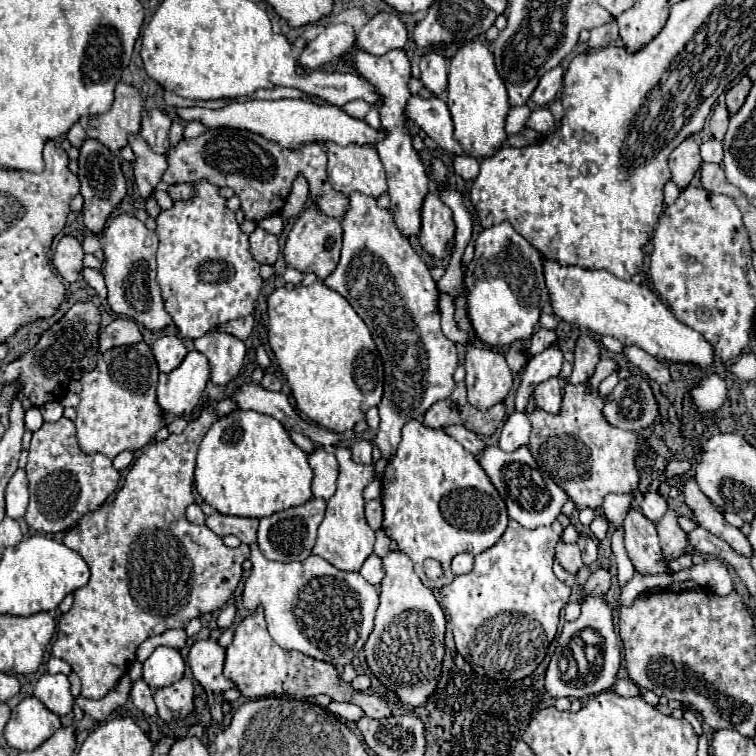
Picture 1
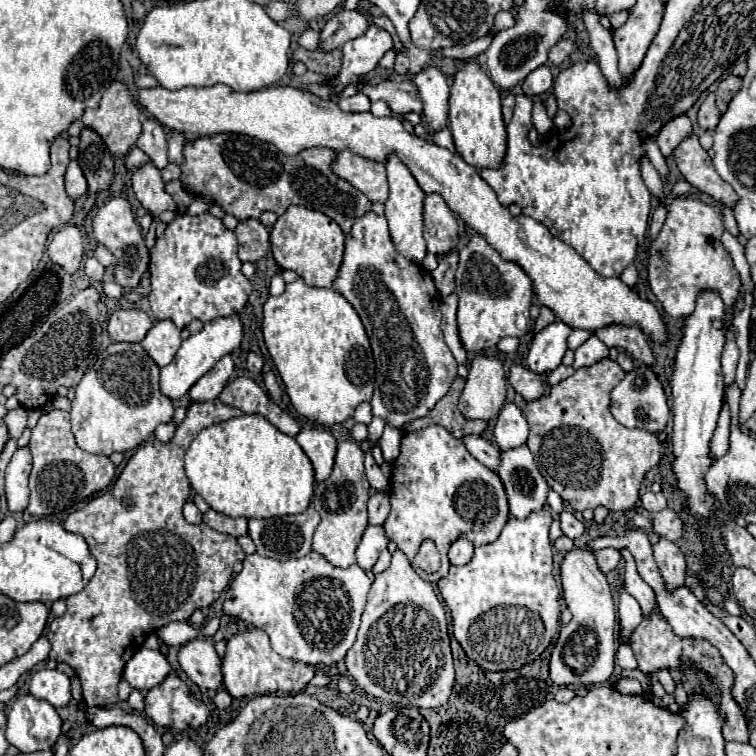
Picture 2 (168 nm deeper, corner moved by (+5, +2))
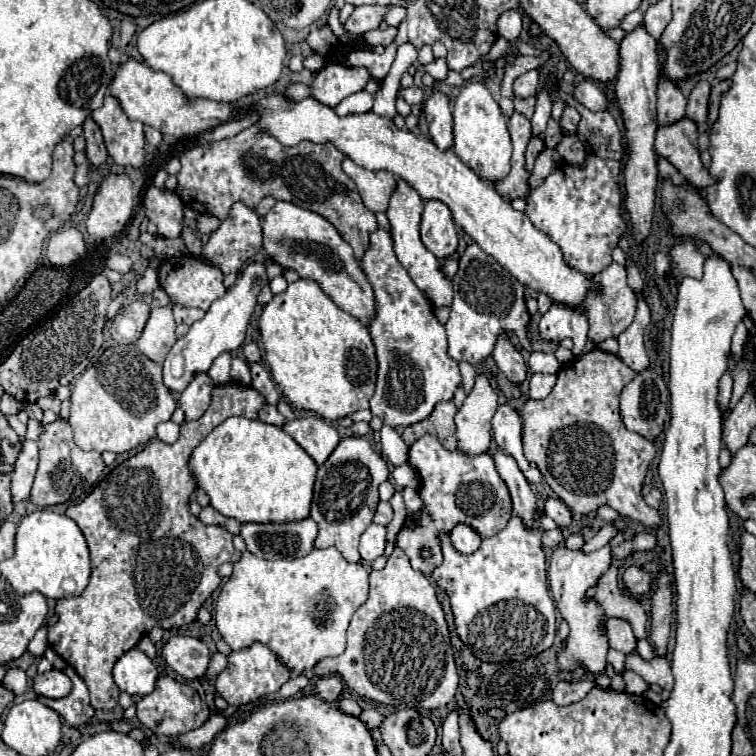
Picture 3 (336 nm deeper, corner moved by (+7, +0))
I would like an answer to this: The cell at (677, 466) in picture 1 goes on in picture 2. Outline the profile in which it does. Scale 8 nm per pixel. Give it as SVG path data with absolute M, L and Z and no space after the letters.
M724 402L724 408L720 412L720 420L718 420L718 428L716 428L716 438L712 440L710 444L710 452L712 452L712 458L720 458L728 452L728 434L730 434L730 408L728 408L728 402Z

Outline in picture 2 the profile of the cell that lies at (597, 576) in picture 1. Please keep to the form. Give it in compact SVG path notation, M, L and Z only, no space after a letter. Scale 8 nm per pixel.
M604 548L604 550L598 550L598 552L596 552L598 566L600 566L600 570L602 570L604 574L612 572L612 570L620 564L620 558L622 558L622 554L620 554L620 550L616 550L616 548Z

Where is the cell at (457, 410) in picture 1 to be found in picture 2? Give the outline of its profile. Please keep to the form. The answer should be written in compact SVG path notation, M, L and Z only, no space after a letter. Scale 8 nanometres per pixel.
M458 376L454 380L454 384L450 386L448 394L444 398L440 398L440 402L434 406L434 410L430 410L424 418L412 420L408 426L404 426L404 432L412 432L412 430L422 430L424 426L444 426L454 438L462 438L468 434L482 434L486 430L486 422L482 420L466 420L460 412L458 412L458 398L462 392L464 380Z

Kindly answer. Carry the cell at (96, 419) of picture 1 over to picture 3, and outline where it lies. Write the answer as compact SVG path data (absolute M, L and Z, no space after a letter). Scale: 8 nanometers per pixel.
M116 344L108 348L92 368L88 368L80 378L74 380L70 402L72 402L70 426L74 430L74 442L82 450L96 450L96 452L110 450L114 454L134 450L136 446L156 438L156 426L160 422L168 422L172 412L176 410L176 402L170 390L162 384L162 368L154 364L150 358L146 358L136 348L136 344L128 344L128 346Z

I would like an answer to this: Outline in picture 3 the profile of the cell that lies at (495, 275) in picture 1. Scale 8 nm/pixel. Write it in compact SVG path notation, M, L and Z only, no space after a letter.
M470 244L462 258L456 276L452 278L454 302L452 312L446 322L448 332L448 352L460 362L466 360L470 364L484 362L498 340L500 334L516 334L520 342L526 338L526 328L530 322L530 314L524 302L524 286L490 254L486 254L478 244Z

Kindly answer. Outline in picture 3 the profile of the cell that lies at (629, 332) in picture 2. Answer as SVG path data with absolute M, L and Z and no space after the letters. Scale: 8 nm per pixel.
M612 262L610 268L604 268L598 276L592 276L594 282L602 286L602 294L590 294L586 298L586 314L590 320L590 330L588 336L600 344L606 338L618 338L634 320L636 314L636 296L626 284L626 268Z

